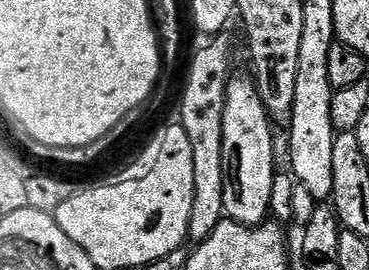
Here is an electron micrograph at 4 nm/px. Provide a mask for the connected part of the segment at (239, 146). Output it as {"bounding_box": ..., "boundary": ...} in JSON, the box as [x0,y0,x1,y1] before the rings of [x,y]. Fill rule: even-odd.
{"bounding_box":[223,76,273,226],"boundary":[[[234,76],[229,82],[225,107],[223,108],[223,204],[225,218],[230,222],[238,222],[244,226],[260,226],[270,217],[269,205],[273,202],[273,131],[267,108],[257,91],[257,83],[252,77]]]}

